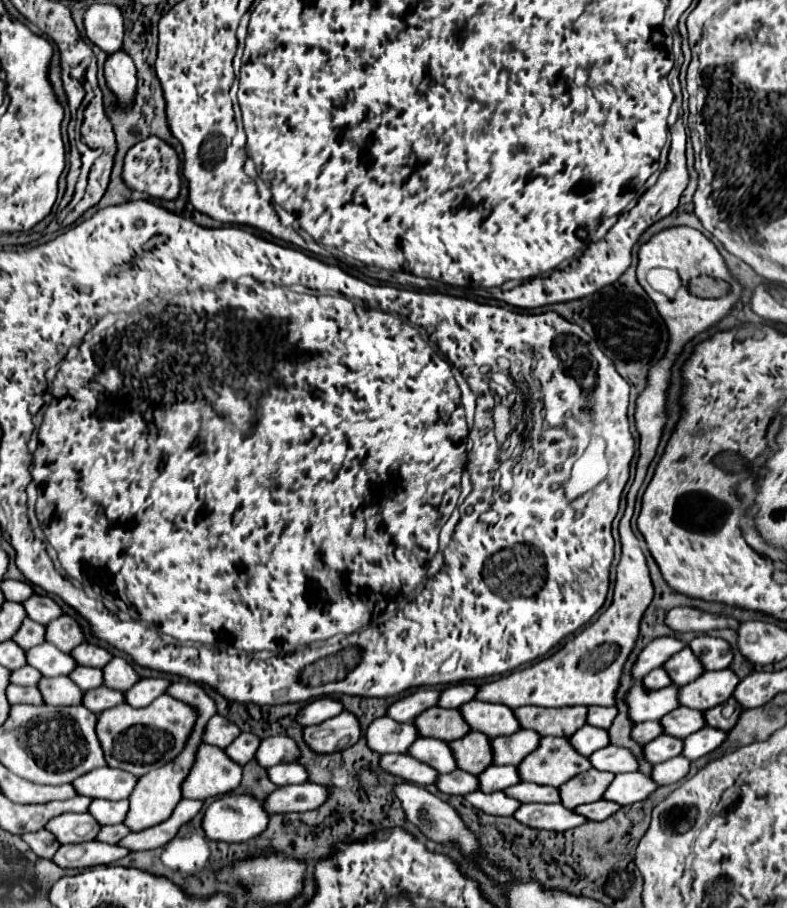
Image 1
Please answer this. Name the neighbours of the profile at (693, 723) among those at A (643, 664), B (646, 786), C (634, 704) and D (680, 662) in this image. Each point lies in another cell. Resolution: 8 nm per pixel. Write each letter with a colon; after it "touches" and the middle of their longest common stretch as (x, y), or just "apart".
A: apart
B: apart
C: touches (669, 712)
D: apart

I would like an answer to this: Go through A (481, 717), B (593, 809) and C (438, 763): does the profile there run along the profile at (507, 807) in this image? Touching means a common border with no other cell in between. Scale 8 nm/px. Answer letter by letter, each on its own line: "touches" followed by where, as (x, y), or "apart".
A: apart
B: apart
C: apart

